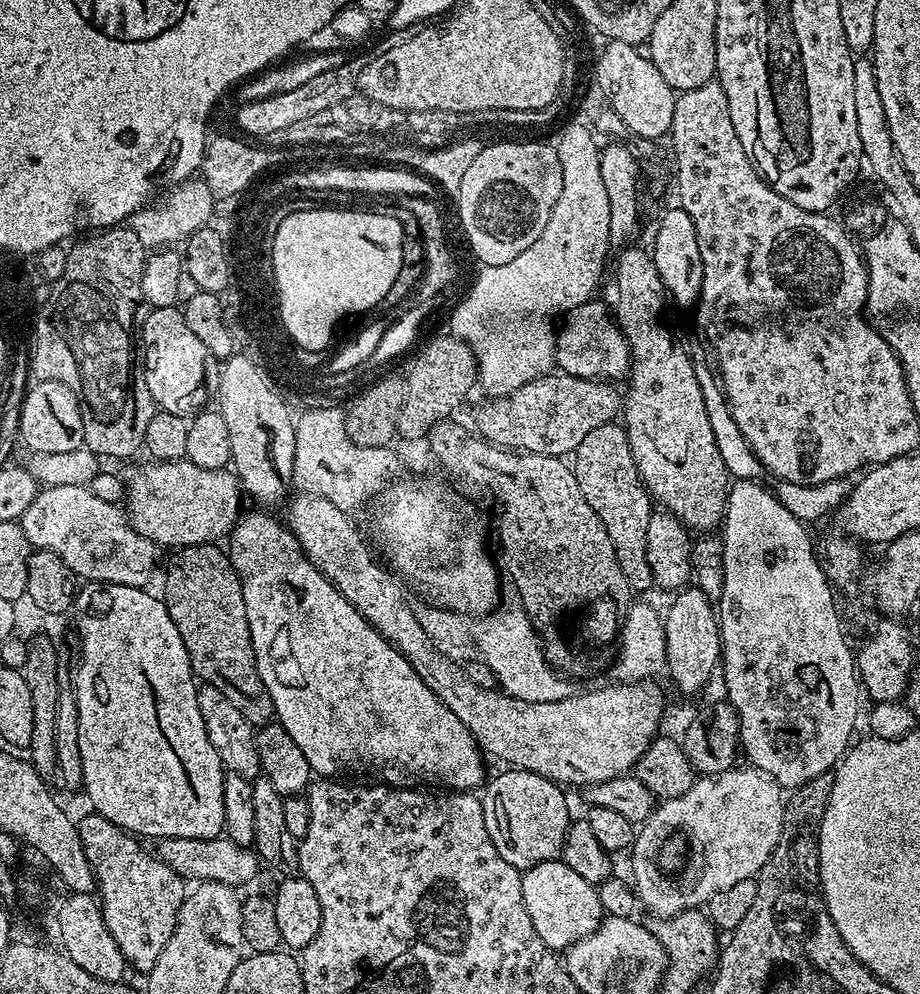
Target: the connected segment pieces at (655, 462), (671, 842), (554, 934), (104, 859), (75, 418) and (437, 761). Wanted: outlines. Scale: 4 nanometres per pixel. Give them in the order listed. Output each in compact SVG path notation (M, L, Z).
M628 248L616 260L616 308L614 306L614 317L616 323L619 324L621 331L624 332L625 340L629 346L629 354L631 356L631 367L626 375L626 383L628 382L628 392L622 396L622 423L626 434L630 438L630 450L634 454L634 462L638 466L638 474L642 478L644 487L648 490L648 495L663 511L672 512L684 523L684 527L689 530L695 530L697 533L708 534L713 530L721 527L724 519L724 508L728 505L728 490L730 487L730 477L722 457L718 452L718 445L714 440L714 433L710 430L709 419L706 418L705 403L702 400L702 389L698 384L698 378L694 374L694 366L691 358L688 356L688 349L684 344L680 345L678 341L672 337L670 329L664 325L664 316L660 311L666 304L666 293L663 286L662 278L655 268L655 262L647 251L645 253L640 248Z
M733 768L717 776L700 776L695 784L678 798L657 803L648 819L639 825L636 842L630 849L636 899L656 918L677 916L703 909L708 900L738 882L753 879L771 861L784 828L785 797L775 780L759 769Z
M563 859L538 862L538 866L523 869L522 898L530 913L530 922L534 922L534 930L538 930L538 938L542 938L548 948L567 950L600 929L600 921L605 919L605 914L602 902L598 902L596 889L597 885L574 874Z
M87 815L78 820L80 841L96 879L104 921L110 926L110 934L114 934L114 942L118 942L125 961L131 967L133 964L140 974L147 974L158 962L158 954L162 954L166 942L170 942L170 934L174 934L178 910L186 895L186 881L156 854L148 853L131 832L101 816Z
M36 380L24 393L24 400L21 403L21 420L19 429L19 443L25 444L28 450L42 452L44 454L62 454L66 450L78 450L84 447L84 423L82 422L82 410L80 399L62 382L53 380Z
M245 511L236 522L236 527L232 529L226 540L226 551L229 559L232 560L234 570L241 578L242 597L245 598L246 617L249 619L250 638L253 640L254 658L257 660L258 673L266 684L266 690L269 691L270 698L273 699L273 710L275 719L294 738L298 750L306 757L306 762L310 762L313 773L320 778L340 778L345 774L343 772L373 772L373 777L379 778L383 783L390 784L394 788L414 788L417 786L431 786L436 790L451 790L454 792L466 792L476 790L485 783L484 760L482 749L477 744L476 739L458 722L458 717L449 710L418 678L414 666L406 662L406 658L386 638L378 634L335 586L314 567L314 565L305 556L300 544L296 541L296 535L290 531L288 525L284 523L279 515L271 516L268 512L248 512Z

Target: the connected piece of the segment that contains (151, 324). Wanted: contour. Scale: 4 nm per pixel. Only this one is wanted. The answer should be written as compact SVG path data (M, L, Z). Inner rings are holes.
M179 307L152 308L149 313L144 320L144 352L142 348L146 386L159 411L191 417L208 396L204 379L208 376L209 352L198 335L190 330Z

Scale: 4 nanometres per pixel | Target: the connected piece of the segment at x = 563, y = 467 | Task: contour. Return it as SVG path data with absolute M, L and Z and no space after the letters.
M445 419L433 425L426 437L426 447L452 475L451 483L465 497L484 495L490 503L496 504L492 512L496 515L500 548L504 551L505 562L512 567L512 580L520 591L520 600L528 615L527 623L531 631L538 634L549 664L568 678L590 675L599 666L604 648L617 643L622 628L620 603L634 592L626 582L626 574L622 574L622 566L618 566L618 554L614 554L614 542L610 542L610 534L606 534L602 518L598 518L590 502L586 502L567 459L498 448L483 438L464 440L468 436L467 430L455 428L450 423Z

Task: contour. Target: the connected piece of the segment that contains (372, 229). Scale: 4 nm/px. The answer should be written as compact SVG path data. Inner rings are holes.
M317 206L304 216L291 216L280 228L280 237L274 242L275 270L280 272L282 310L286 312L288 328L298 337L299 344L320 348L328 341L332 320L346 312L352 318L358 312L368 312L386 298L386 290L402 270L402 226L390 214L380 212L343 212L340 208Z

